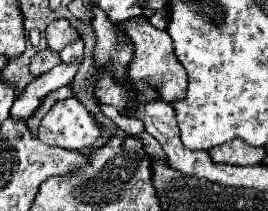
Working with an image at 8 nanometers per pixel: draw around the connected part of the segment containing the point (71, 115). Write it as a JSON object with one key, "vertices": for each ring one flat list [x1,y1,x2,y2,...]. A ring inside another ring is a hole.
{"vertices":[[77,98,57,100,39,126,39,140,75,152,93,148,101,134,103,126]]}

